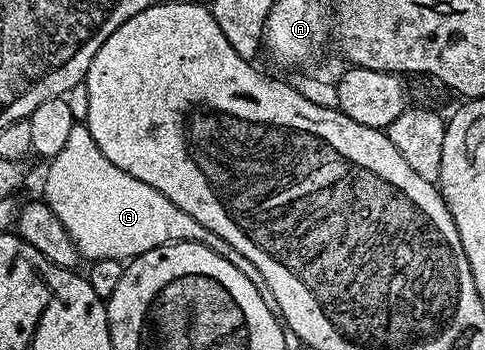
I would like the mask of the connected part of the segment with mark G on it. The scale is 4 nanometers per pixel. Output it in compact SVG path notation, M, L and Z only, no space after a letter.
M76 124L72 128L64 148L52 159L49 159L46 170L46 194L44 201L60 216L64 228L68 228L68 236L76 244L79 255L86 260L129 260L138 258L144 252L152 252L152 248L167 246L173 242L195 242L212 248L228 264L240 268L244 276L254 279L260 292L260 300L268 304L268 308L277 311L276 296L268 289L263 278L258 277L256 264L236 252L228 240L216 236L200 220L192 220L188 212L176 208L168 196L156 192L152 184L144 184L144 180L136 180L136 176L128 176L124 168L116 168L104 152L92 140L92 132L84 124Z

